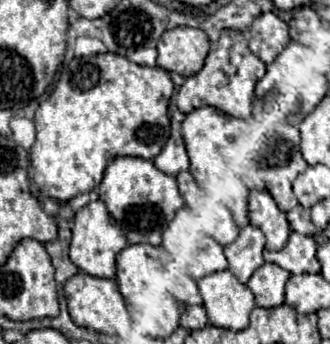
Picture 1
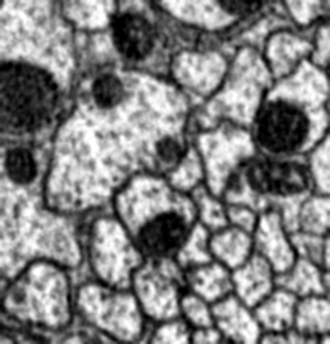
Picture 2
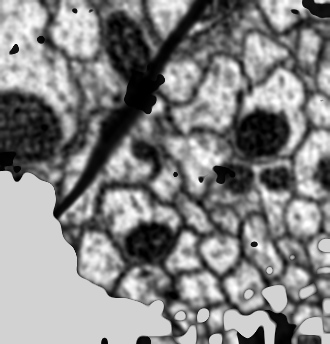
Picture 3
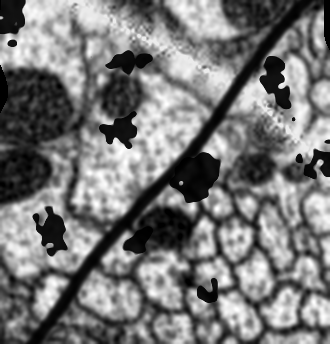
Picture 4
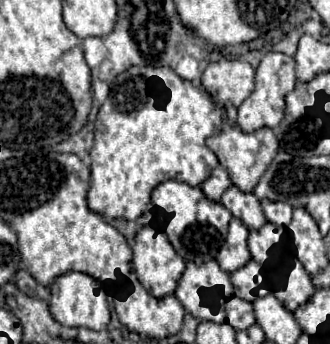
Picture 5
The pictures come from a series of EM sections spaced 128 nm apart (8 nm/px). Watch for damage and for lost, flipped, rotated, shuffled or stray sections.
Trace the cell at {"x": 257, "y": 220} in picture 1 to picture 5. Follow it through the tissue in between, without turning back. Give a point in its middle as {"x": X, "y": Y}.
{"x": 306, "y": 242}

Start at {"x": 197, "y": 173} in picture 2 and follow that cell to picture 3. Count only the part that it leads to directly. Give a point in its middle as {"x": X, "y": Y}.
{"x": 168, "y": 180}

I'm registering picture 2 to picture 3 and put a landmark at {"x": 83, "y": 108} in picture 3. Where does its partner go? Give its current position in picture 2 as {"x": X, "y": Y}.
{"x": 77, "y": 73}

